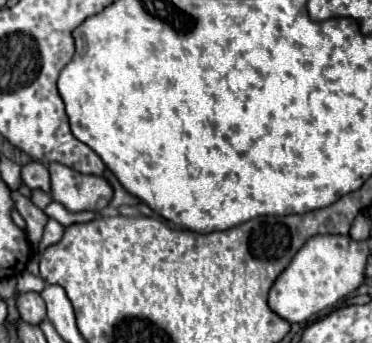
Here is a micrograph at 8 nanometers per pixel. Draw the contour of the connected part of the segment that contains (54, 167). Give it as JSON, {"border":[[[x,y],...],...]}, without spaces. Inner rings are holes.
{"border":[[[50,163],[48,169],[52,171],[52,197],[68,211],[102,211],[112,201],[114,191],[104,177],[84,175],[60,163]]]}

